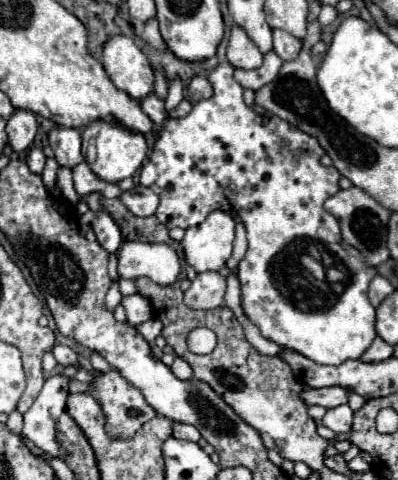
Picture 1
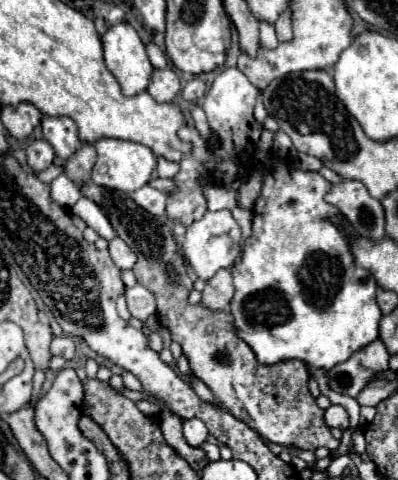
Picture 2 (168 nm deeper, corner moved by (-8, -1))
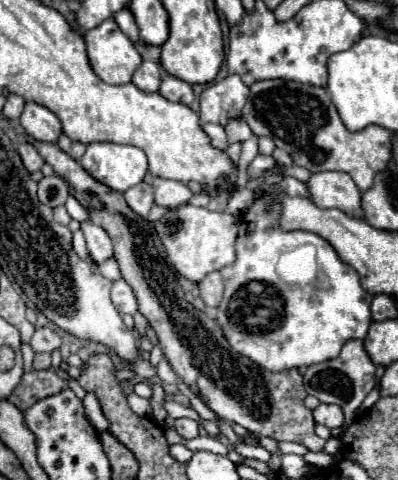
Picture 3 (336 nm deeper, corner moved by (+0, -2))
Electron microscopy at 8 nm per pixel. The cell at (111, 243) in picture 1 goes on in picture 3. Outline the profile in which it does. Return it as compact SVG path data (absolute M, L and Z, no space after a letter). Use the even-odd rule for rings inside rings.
M72 195L68 197L68 201L66 201L66 209L68 209L68 215L72 217L72 219L76 219L76 221L80 221L80 223L84 223L84 221L88 221L90 217L88 217L88 211L78 203L78 199L74 199Z

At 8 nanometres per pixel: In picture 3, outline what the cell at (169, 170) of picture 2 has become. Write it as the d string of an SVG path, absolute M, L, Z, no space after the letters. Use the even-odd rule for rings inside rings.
M154 177L152 187L154 187L156 205L164 205L170 209L184 205L192 197L192 191L180 181L172 181L172 179L164 181L162 177Z

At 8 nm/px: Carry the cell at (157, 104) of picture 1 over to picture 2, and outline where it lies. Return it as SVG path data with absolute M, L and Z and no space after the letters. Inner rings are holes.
M156 68L152 72L150 84L148 84L148 94L156 102L172 102L174 96L180 92L180 80L170 68Z

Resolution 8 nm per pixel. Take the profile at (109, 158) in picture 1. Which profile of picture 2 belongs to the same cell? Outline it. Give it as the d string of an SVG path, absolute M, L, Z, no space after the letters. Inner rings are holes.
M102 138L94 146L98 152L98 160L92 168L92 176L90 176L92 182L120 192L134 192L144 184L148 184L152 170L156 168L156 156L148 146L128 140L116 140L116 138Z

